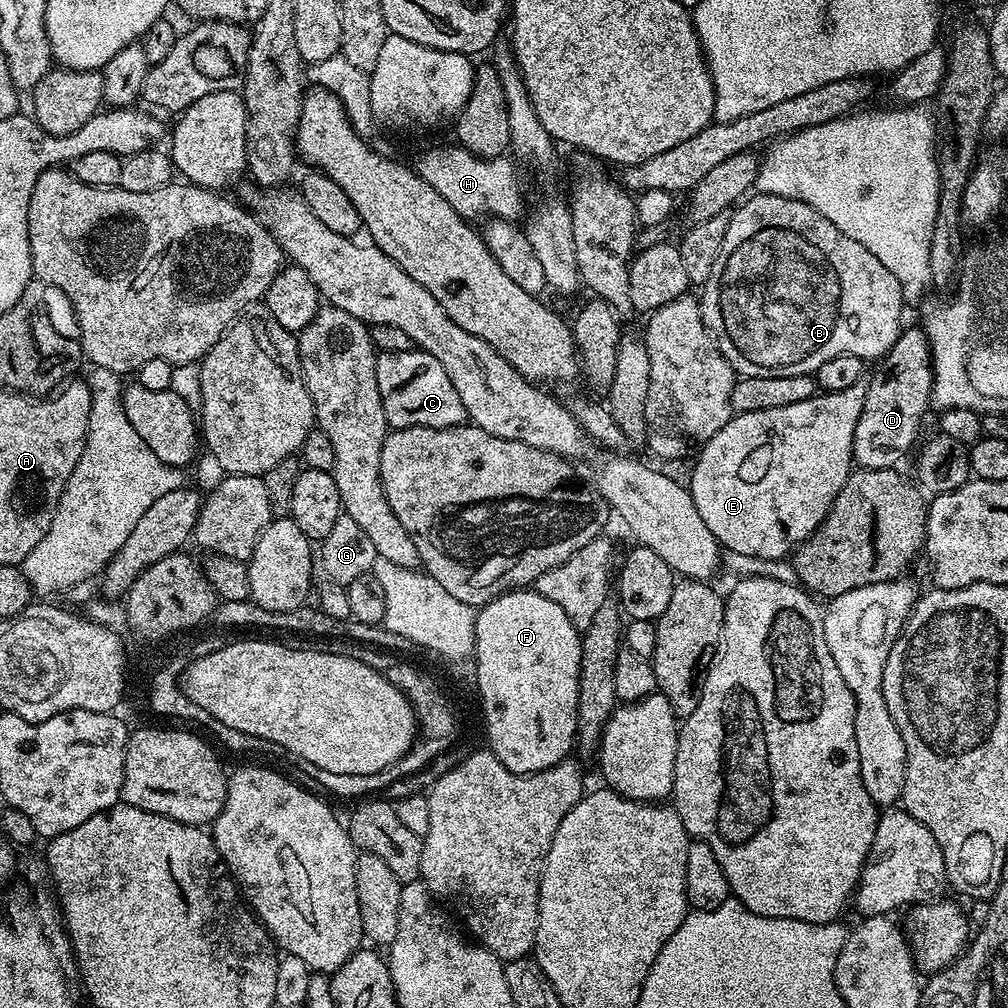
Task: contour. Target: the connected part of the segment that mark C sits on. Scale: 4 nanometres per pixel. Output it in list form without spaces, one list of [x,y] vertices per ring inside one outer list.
[[[380,352],[376,357],[376,377],[389,429],[414,426],[453,428],[468,420],[462,398],[458,398],[458,390],[454,390],[454,382],[450,382],[446,370],[442,370],[442,362],[429,352]]]

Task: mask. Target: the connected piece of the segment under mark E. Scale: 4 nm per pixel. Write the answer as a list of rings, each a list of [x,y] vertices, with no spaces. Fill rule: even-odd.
[[[859,380],[850,390],[840,390],[838,392],[826,392],[806,398],[806,402],[794,402],[794,406],[774,406],[774,410],[754,410],[753,412],[741,412],[733,415],[731,420],[718,430],[710,439],[705,440],[695,457],[693,480],[690,487],[694,506],[698,514],[702,514],[702,522],[714,534],[716,543],[721,549],[737,552],[738,554],[753,555],[754,558],[764,558],[772,560],[785,559],[795,549],[796,545],[803,542],[815,528],[823,524],[828,518],[828,511],[832,508],[834,498],[838,490],[846,482],[846,478],[854,470],[854,461],[852,459],[852,447],[854,446],[854,426],[858,426],[858,418],[862,414],[862,406],[866,402],[868,393],[868,380]]]

